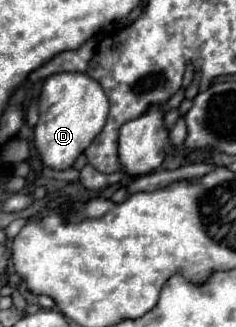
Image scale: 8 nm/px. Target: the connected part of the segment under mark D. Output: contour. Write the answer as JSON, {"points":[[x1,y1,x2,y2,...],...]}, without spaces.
{"points":[[63,72,53,74,41,92,39,98,39,124,35,126,35,148,45,166,53,170,67,170,73,166,79,154,89,146,89,142,97,136,97,130,105,126,105,118,109,112,109,102,97,82,87,74]]}

